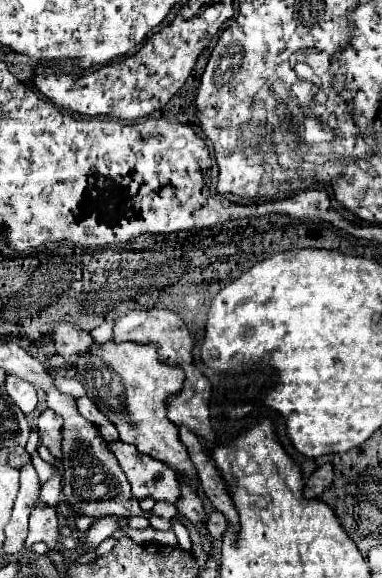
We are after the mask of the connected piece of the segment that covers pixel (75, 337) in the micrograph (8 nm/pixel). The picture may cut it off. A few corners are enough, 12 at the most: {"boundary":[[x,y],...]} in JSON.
{"boundary":[[73,324],[55,326],[57,354],[65,368],[91,350],[93,338]]}

